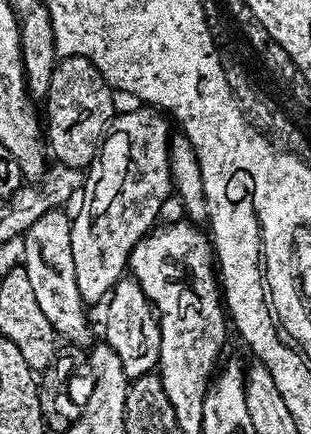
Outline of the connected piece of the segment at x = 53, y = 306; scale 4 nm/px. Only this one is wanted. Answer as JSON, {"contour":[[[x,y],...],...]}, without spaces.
{"contour":[[[63,212],[47,213],[25,234],[24,260],[22,270],[29,276],[33,287],[33,297],[37,300],[45,320],[49,320],[60,339],[83,342],[87,338],[87,314],[81,292],[77,288],[77,272],[73,268],[73,248],[71,247],[71,218]]]}

